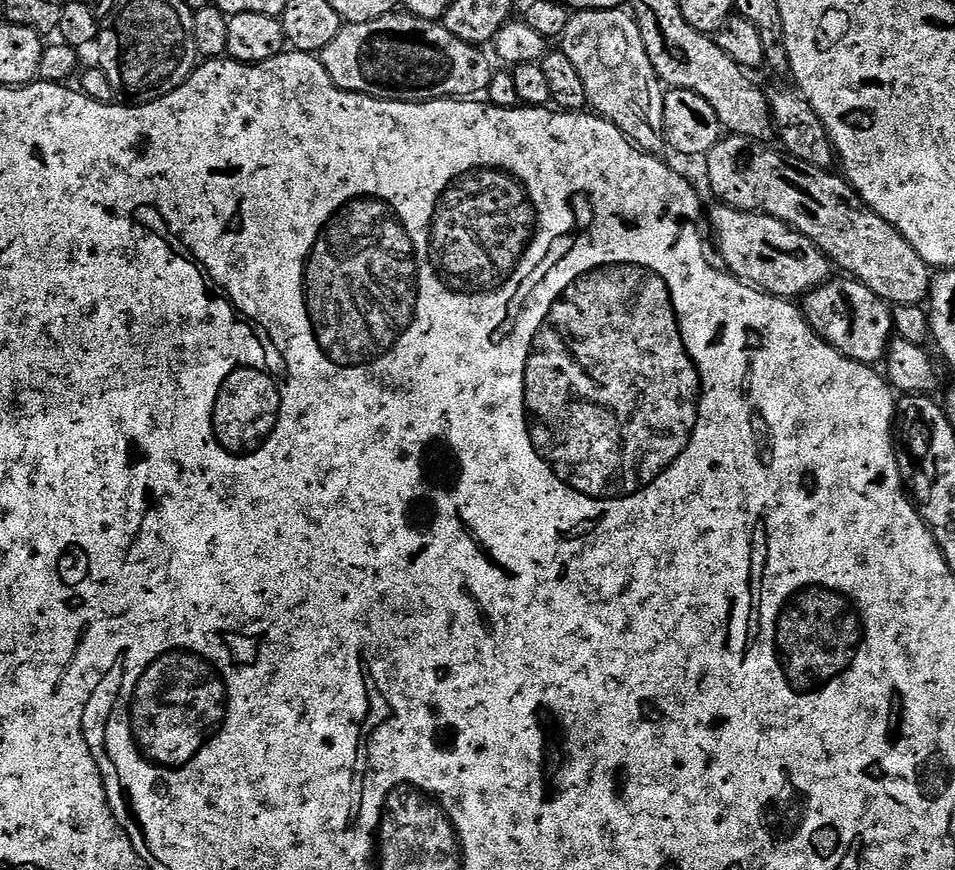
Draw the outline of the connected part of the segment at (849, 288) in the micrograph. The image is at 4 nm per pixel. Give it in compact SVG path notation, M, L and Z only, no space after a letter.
M847 274L830 278L803 297L802 311L809 323L820 336L844 356L860 364L876 366L887 357L893 347L894 334L893 309L870 286Z

